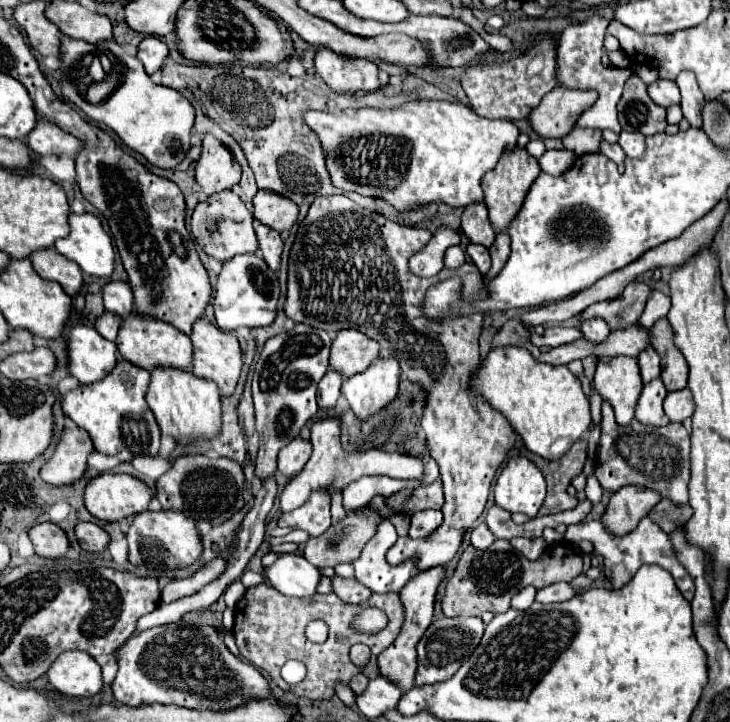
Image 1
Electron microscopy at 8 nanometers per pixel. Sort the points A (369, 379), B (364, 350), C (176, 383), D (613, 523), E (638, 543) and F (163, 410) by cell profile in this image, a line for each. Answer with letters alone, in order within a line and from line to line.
A
B
C F
D
E

